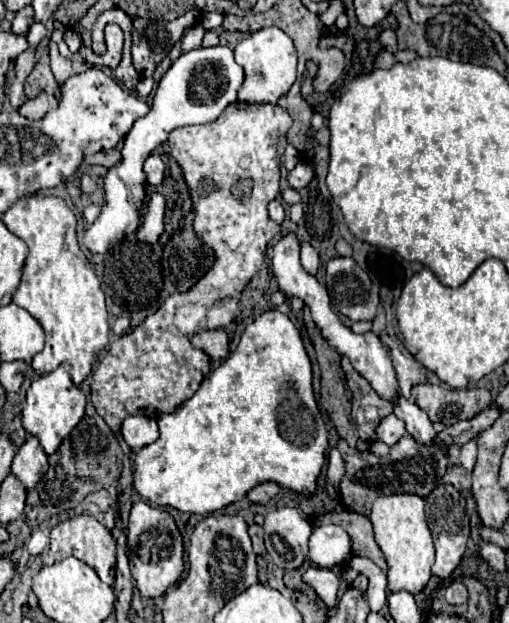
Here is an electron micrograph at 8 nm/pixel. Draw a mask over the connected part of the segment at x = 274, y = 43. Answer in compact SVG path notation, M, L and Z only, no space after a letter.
M262 28L250 34L234 48L236 62L244 68L244 84L238 92L240 102L278 104L280 96L286 96L296 80L296 54L292 54L292 42L280 28Z

